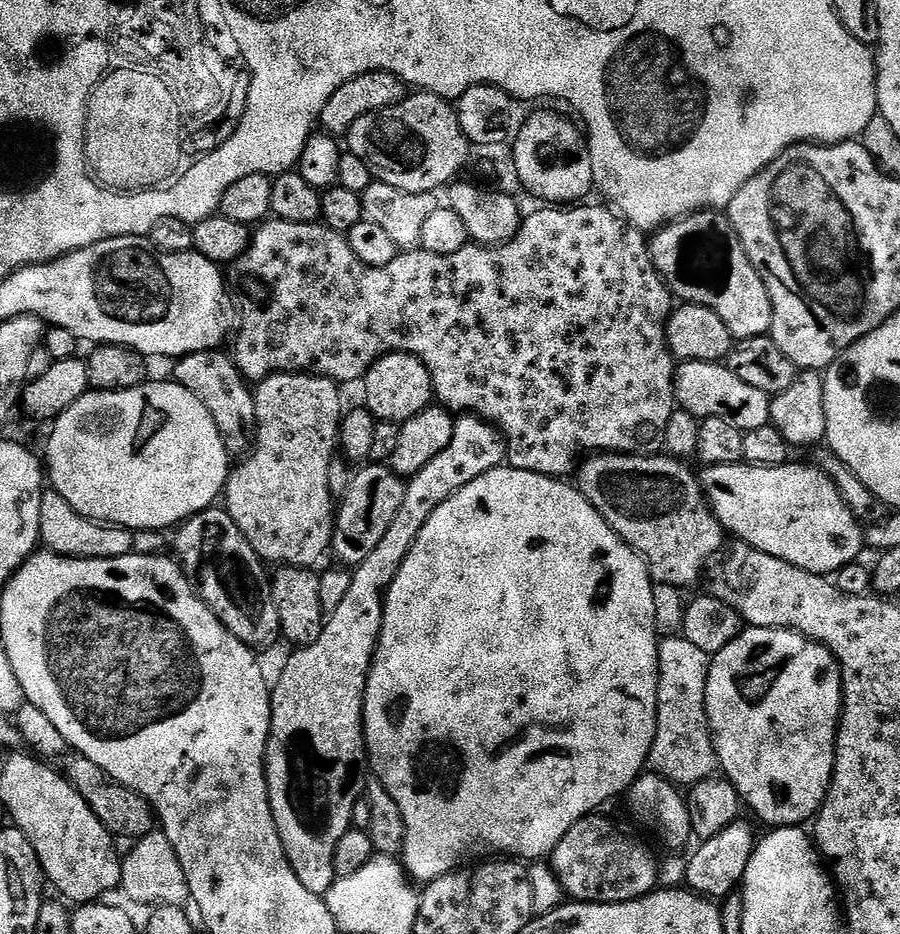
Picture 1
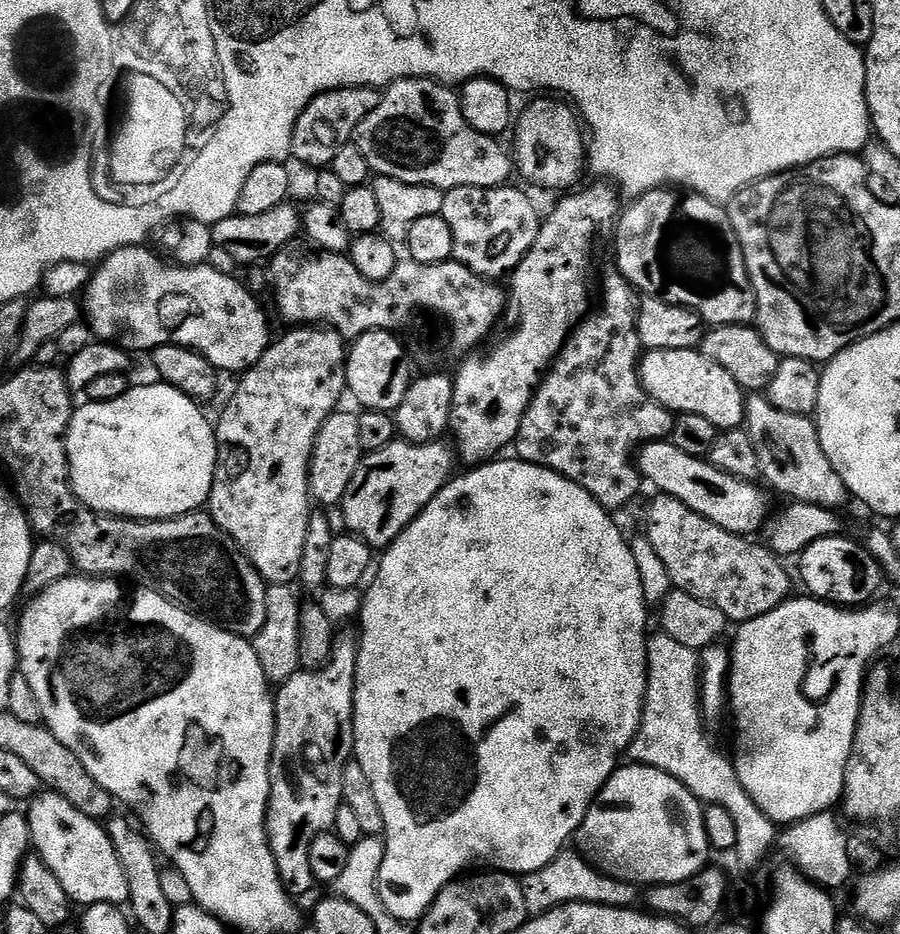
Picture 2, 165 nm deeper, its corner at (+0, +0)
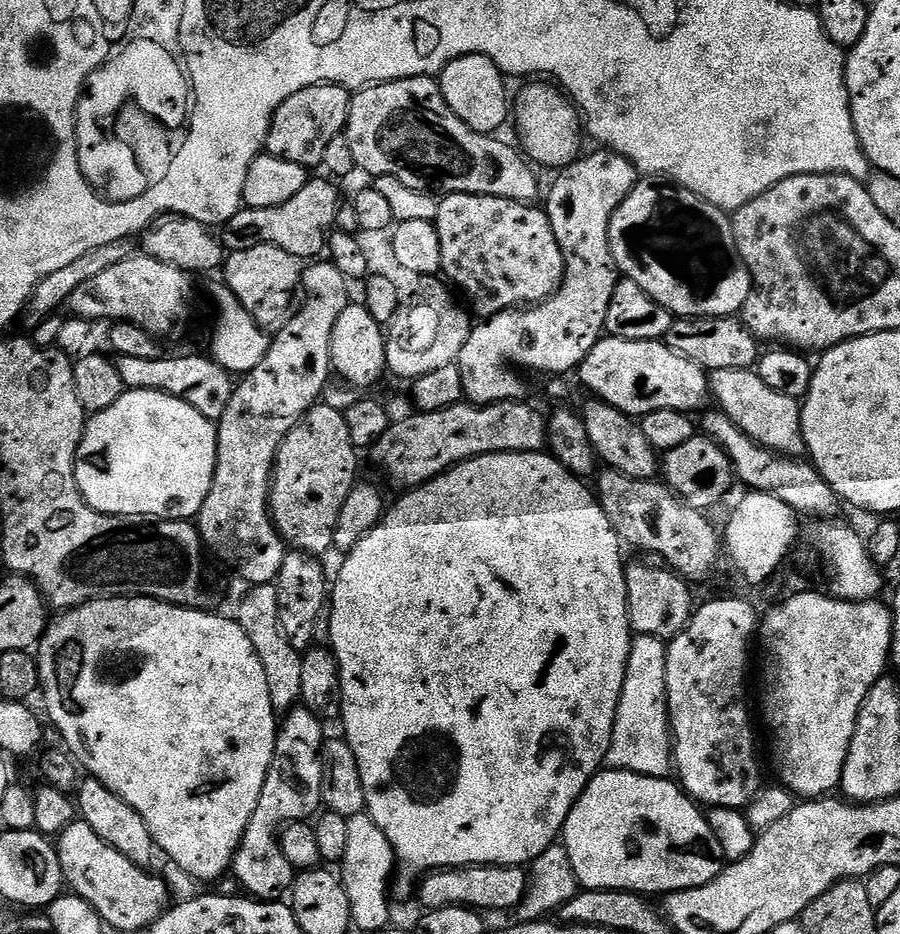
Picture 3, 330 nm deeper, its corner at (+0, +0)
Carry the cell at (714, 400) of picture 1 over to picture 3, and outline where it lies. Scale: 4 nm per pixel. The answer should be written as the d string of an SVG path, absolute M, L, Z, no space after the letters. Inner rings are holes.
M605 335L596 343L594 350L586 354L578 369L579 376L581 382L592 391L589 393L593 397L633 418L654 414L654 410L696 414L710 400L709 373L659 340L634 342Z

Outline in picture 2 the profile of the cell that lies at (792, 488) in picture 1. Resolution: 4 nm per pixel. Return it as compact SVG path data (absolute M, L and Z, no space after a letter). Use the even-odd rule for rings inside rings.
M671 439L652 440L642 445L635 453L634 463L637 472L647 483L649 480L656 487L657 493L678 498L678 502L690 506L690 510L702 514L702 518L722 526L722 530L756 534L761 531L762 521L769 515L770 507L763 487L734 478L715 468L707 459L685 454L672 444Z

